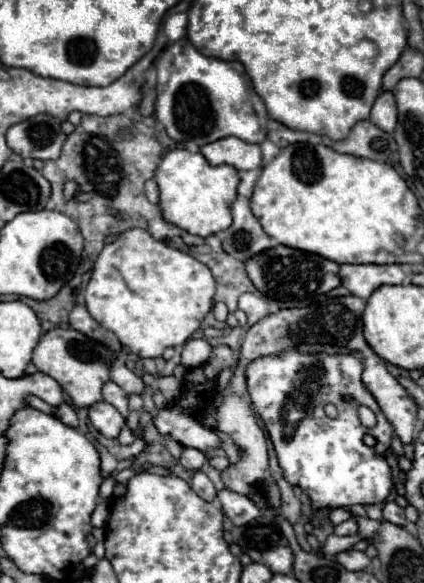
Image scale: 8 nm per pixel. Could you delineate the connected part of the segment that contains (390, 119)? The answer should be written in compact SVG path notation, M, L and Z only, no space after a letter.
M381 92L373 104L369 120L385 132L393 132L397 124L397 104L391 92Z

